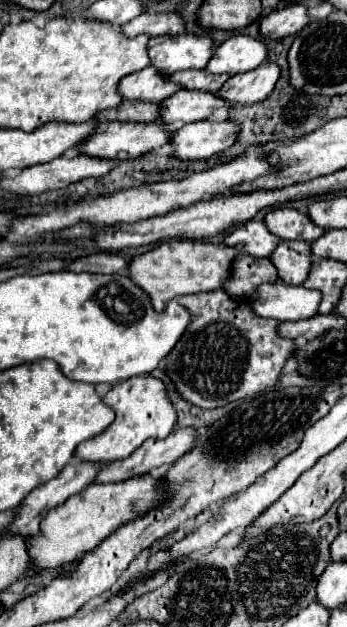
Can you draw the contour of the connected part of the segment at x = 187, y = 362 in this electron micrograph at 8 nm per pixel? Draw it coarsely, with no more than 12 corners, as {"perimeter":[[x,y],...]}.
{"perimeter":[[225,290],[177,300],[193,320],[167,374],[217,408],[279,382],[297,350]]}

